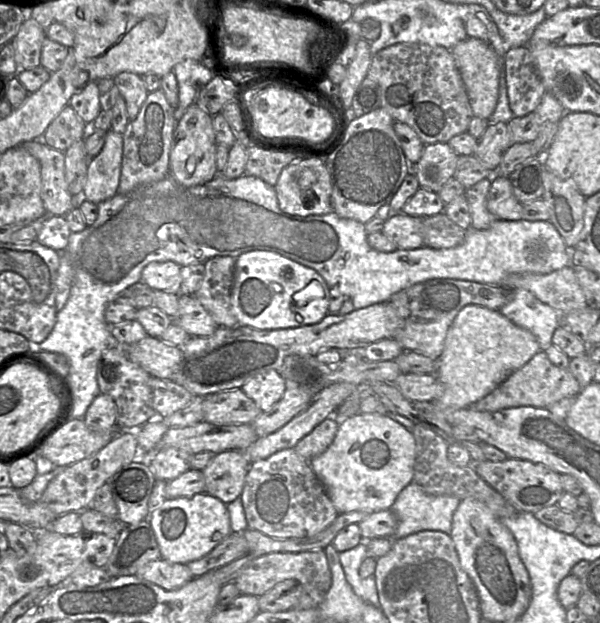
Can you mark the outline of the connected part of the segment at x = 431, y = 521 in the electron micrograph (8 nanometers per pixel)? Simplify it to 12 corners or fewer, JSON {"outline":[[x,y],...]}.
{"outline":[[412,481],[390,508],[392,540],[421,531],[450,535],[460,501]]}

